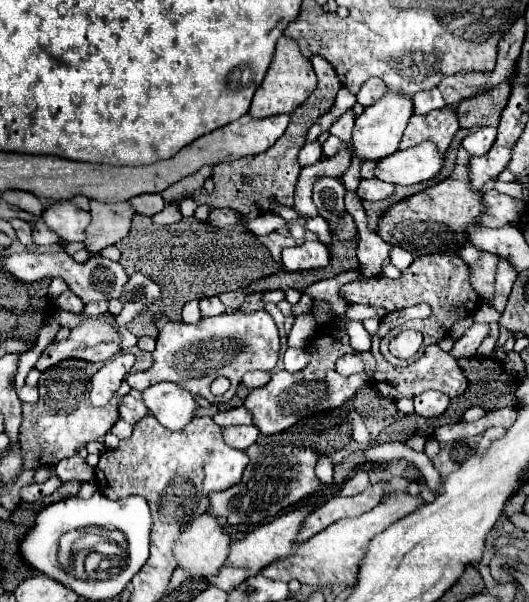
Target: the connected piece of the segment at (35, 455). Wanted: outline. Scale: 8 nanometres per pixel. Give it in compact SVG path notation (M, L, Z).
M68 359L50 367L38 381L40 401L24 403L22 429L18 435L18 449L22 455L22 469L54 467L66 457L78 453L86 443L104 437L118 421L118 399L112 399L104 407L94 407L88 399L90 379L102 367L102 363L86 363L80 359Z

